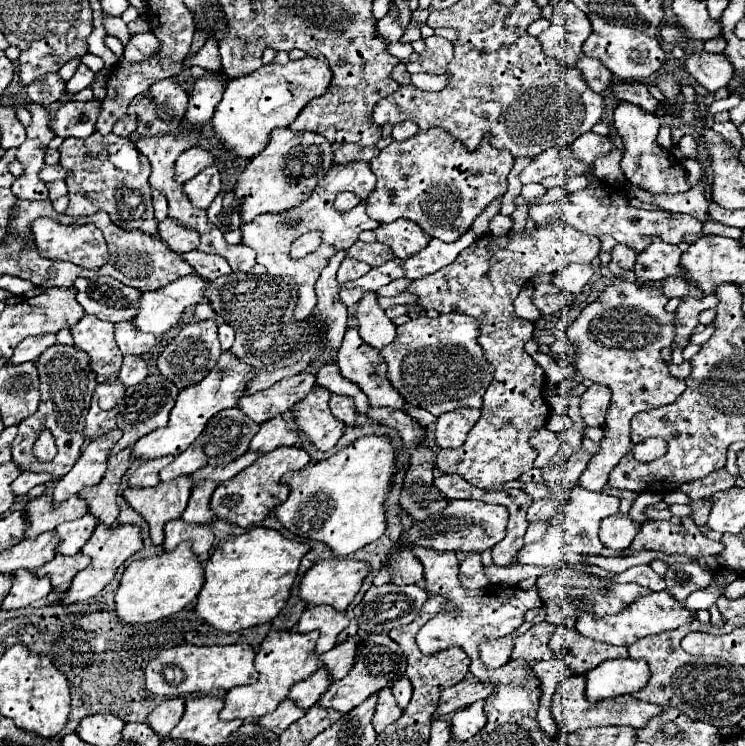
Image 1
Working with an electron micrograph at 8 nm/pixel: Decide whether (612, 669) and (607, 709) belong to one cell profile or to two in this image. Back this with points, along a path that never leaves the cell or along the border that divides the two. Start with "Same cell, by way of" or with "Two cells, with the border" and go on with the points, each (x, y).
Two cells, with the border (584, 675), (586, 679), (585, 697), (591, 705), (598, 704), (598, 702), (602, 700), (617, 698), (618, 696), (633, 695)

